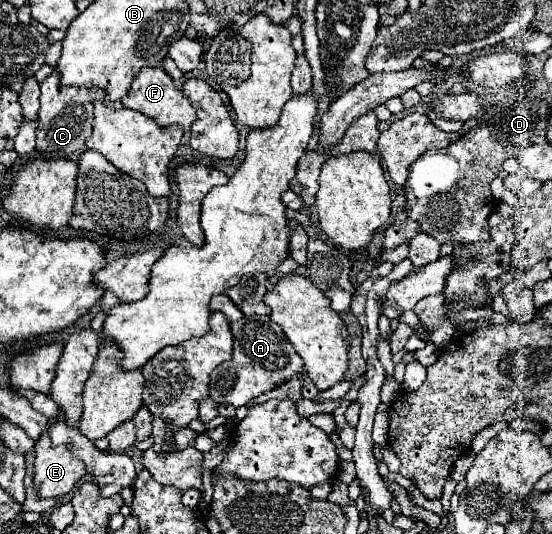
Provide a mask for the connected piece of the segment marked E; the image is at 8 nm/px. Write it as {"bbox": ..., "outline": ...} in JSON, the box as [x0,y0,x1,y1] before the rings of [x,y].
{"bbox":[33,436,85,498],"outline":[[[43,436],[35,442],[33,488],[39,498],[65,496],[85,476],[85,464],[71,458],[65,446],[51,446]]]}

